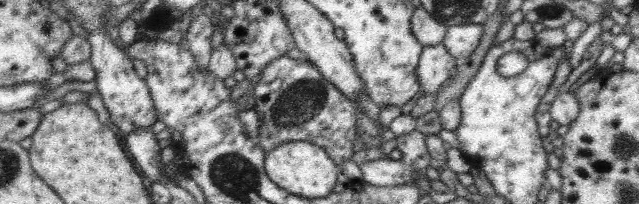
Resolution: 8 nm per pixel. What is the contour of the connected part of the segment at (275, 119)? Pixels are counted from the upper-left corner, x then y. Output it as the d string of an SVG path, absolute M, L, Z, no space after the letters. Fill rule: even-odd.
M304 57L273 58L260 72L259 82L253 86L249 99L260 120L257 141L265 154L283 142L301 140L323 148L340 167L360 147L358 104L345 97Z

